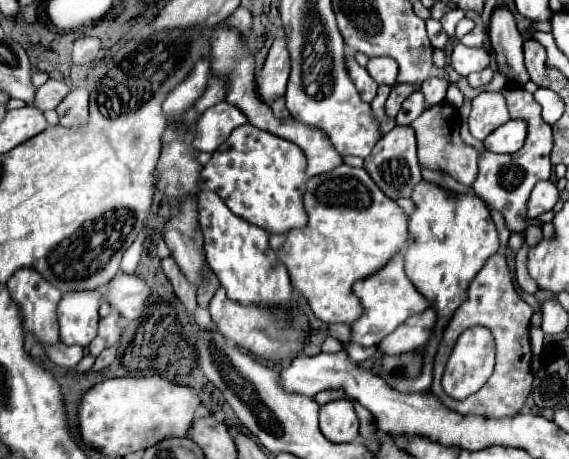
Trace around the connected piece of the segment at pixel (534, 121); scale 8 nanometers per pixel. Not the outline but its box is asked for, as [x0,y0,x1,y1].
[472,86,552,234]

